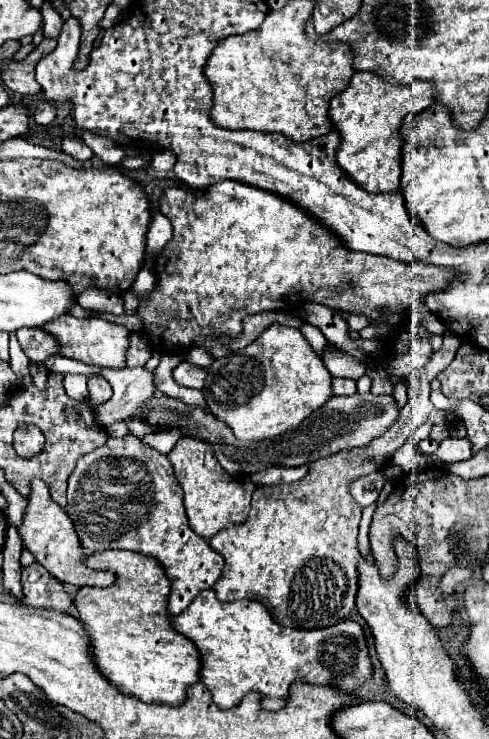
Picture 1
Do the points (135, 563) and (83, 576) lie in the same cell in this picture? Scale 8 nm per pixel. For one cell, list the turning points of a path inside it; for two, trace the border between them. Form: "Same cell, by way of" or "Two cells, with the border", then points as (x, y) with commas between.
Two cells, with the border (80, 587), (110, 587), (116, 579), (116, 574), (109, 570), (90, 568), (86, 562), (86, 558), (89, 555)

